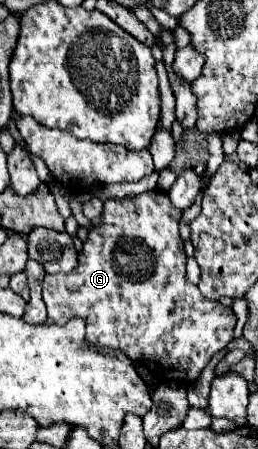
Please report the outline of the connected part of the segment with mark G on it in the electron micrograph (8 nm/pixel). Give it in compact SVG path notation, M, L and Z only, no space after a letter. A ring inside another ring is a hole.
M162 191L106 201L102 225L90 229L84 249L78 255L76 269L68 275L46 275L42 283L42 297L48 307L48 317L56 325L64 325L72 317L86 319L86 341L90 345L118 349L132 361L134 355L140 355L140 363L156 381L190 385L200 377L206 363L232 341L236 315L230 307L204 299L198 287L186 279L184 241L180 241L178 233L180 217L182 211L176 209Z

